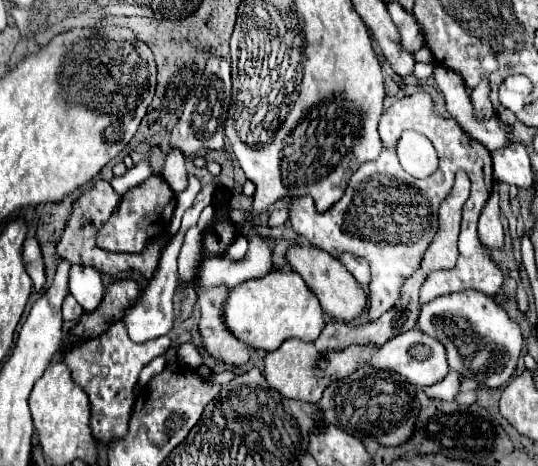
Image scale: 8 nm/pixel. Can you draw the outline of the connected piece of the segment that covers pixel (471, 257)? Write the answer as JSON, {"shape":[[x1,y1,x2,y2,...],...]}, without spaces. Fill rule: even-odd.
{"shape":[[425,92,405,96,403,100,397,100,389,110,385,110,379,122,379,134,385,144,385,152,377,160,365,162,357,168,341,202,331,206,325,214,317,214,309,196,289,198,287,210,293,230,299,236,307,238,313,246,329,252,331,256,339,256,341,252,349,250,369,262,371,282,367,316,369,320,377,320,383,312,393,308,395,302,399,302,405,278,421,268,421,254,425,254,429,242,433,242,437,234,437,210,441,208,441,202,449,196,449,190,453,190,457,170,465,170,471,180,471,194,469,200,463,204,457,266,453,270,429,272,421,286,419,302,421,306,425,306,433,298,461,292,465,288,477,288,485,294,495,294,503,284,503,272,477,234,481,208,493,190,493,166,489,150,481,146,481,142,465,134,465,130,453,118,441,118,433,114,433,100],[405,130,415,130,427,136,439,154,437,170,425,180,409,176,393,154,393,146]]}

